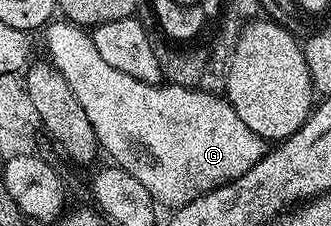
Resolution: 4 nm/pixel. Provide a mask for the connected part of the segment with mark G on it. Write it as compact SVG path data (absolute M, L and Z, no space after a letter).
M59 17L42 28L43 43L47 46L46 58L69 81L69 89L73 89L73 97L85 109L85 117L89 117L89 125L93 125L93 133L97 133L97 141L104 152L112 155L112 160L127 159L135 150L144 151L156 167L134 168L135 175L149 189L156 204L163 203L170 209L183 207L193 201L202 192L212 191L232 179L241 177L261 161L261 157L269 150L268 140L263 139L241 117L237 117L237 109L227 102L222 94L211 94L200 89L179 87L176 83L146 83L129 77L129 73L121 73L121 69L113 69L113 65L105 65L101 61L101 53L93 45L90 34L76 23L69 23Z

